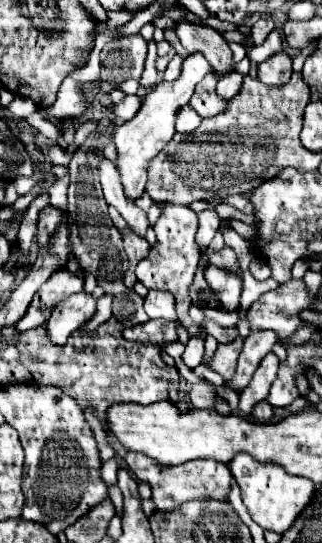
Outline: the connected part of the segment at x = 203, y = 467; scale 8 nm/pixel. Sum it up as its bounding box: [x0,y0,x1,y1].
[107,437,231,511]

